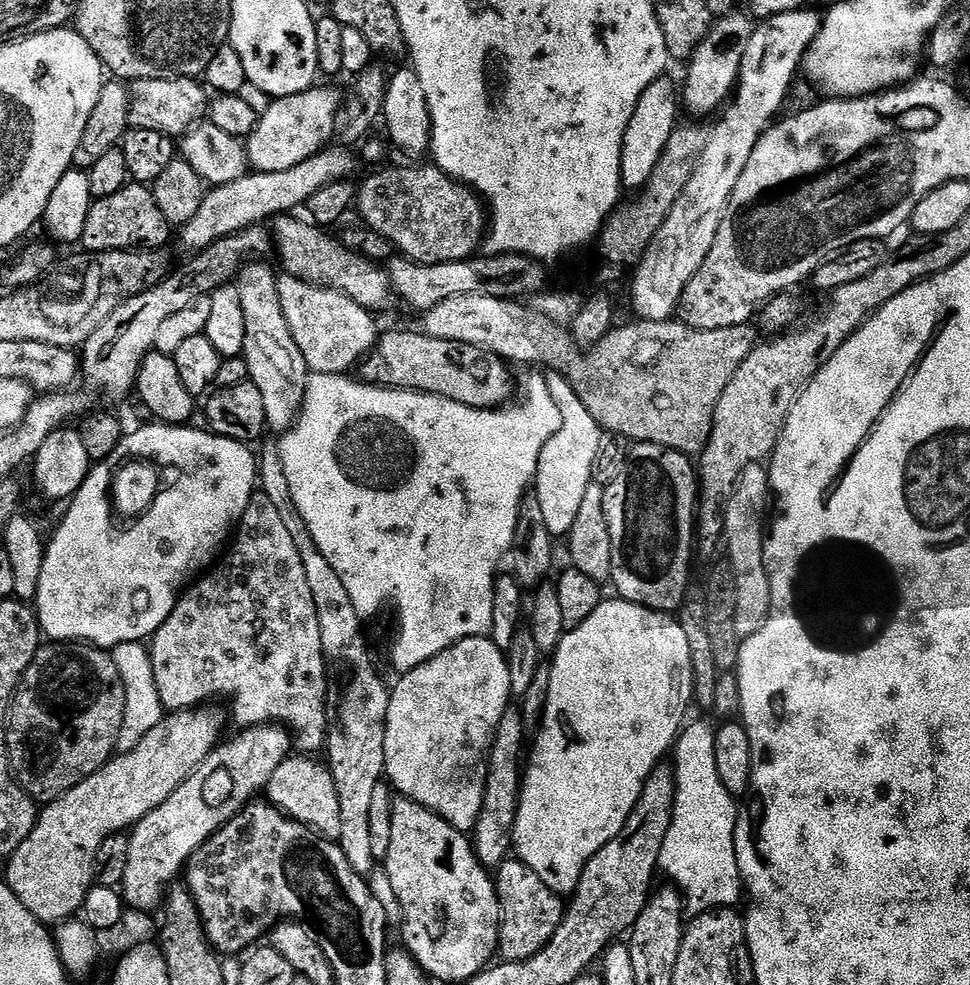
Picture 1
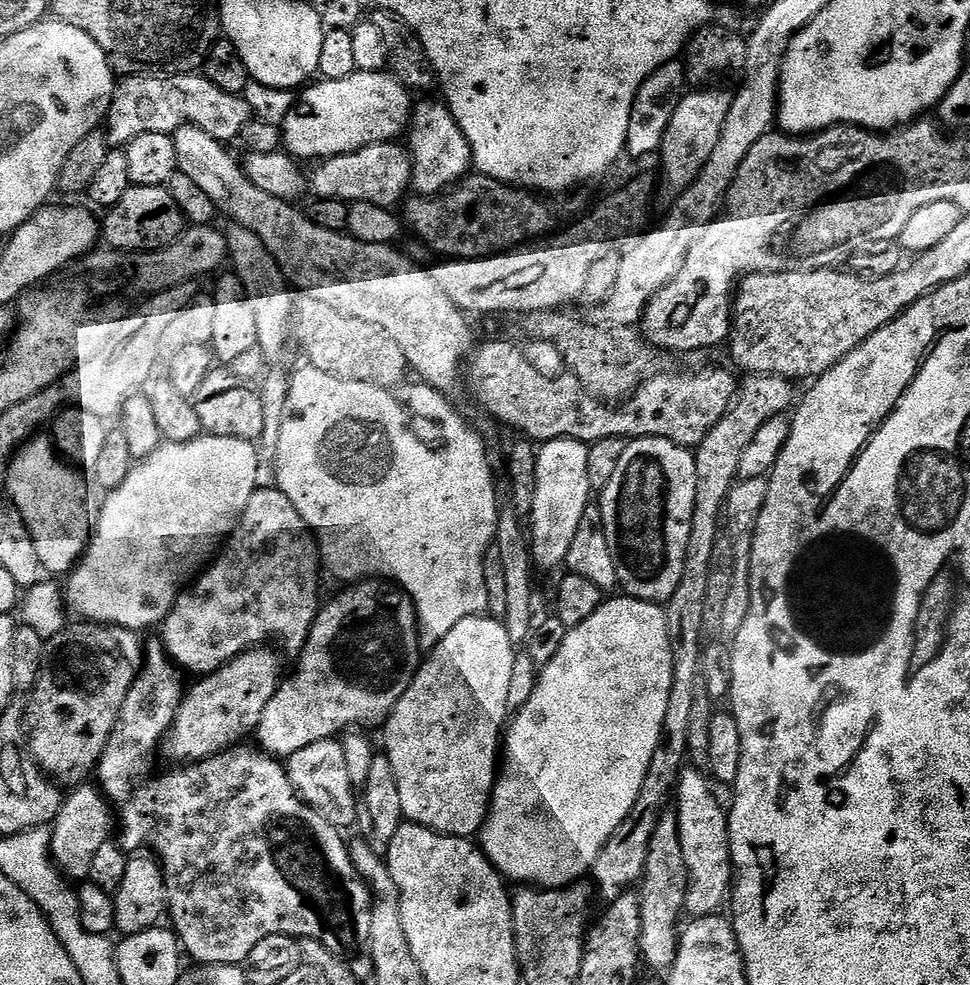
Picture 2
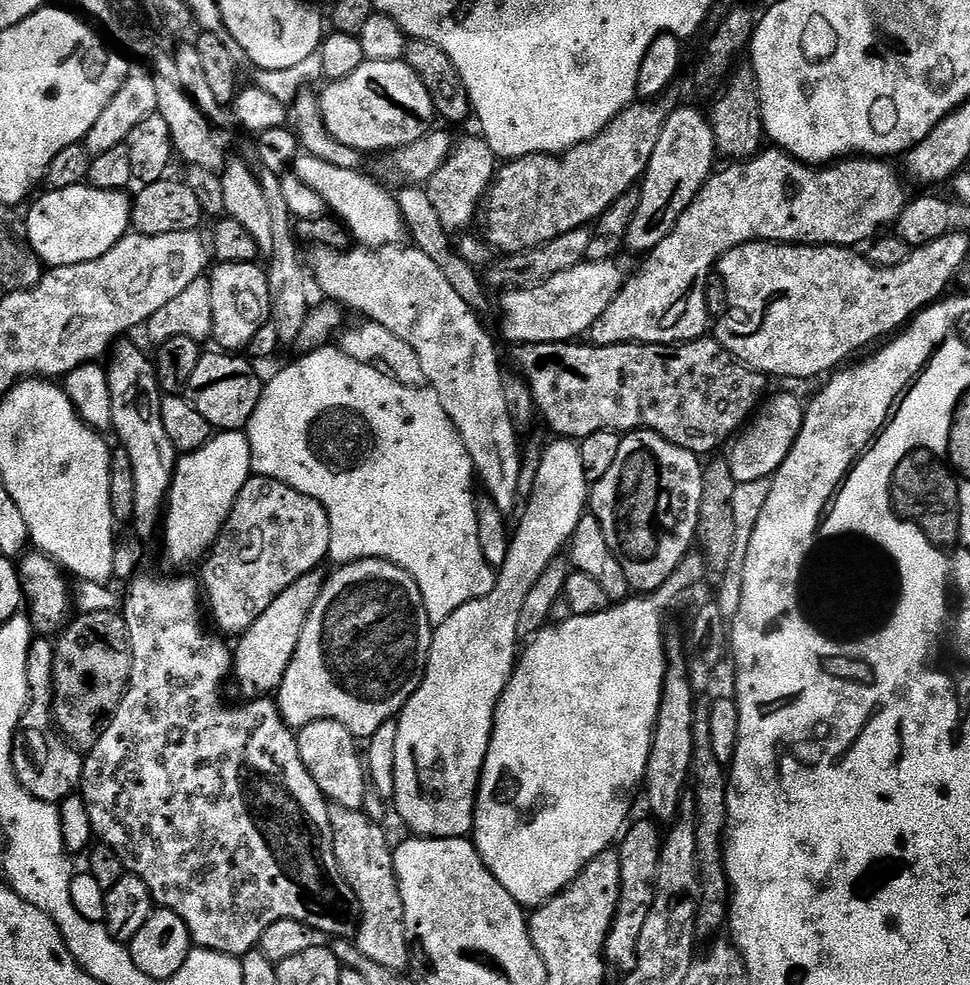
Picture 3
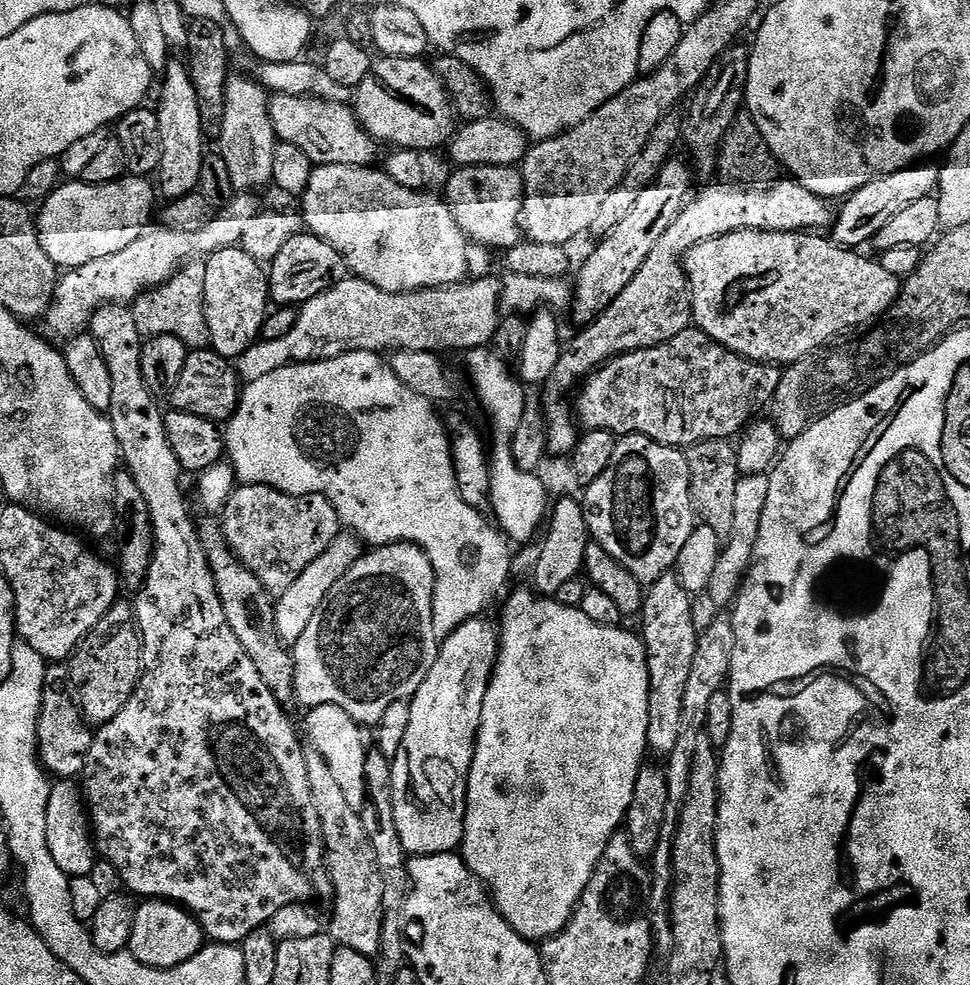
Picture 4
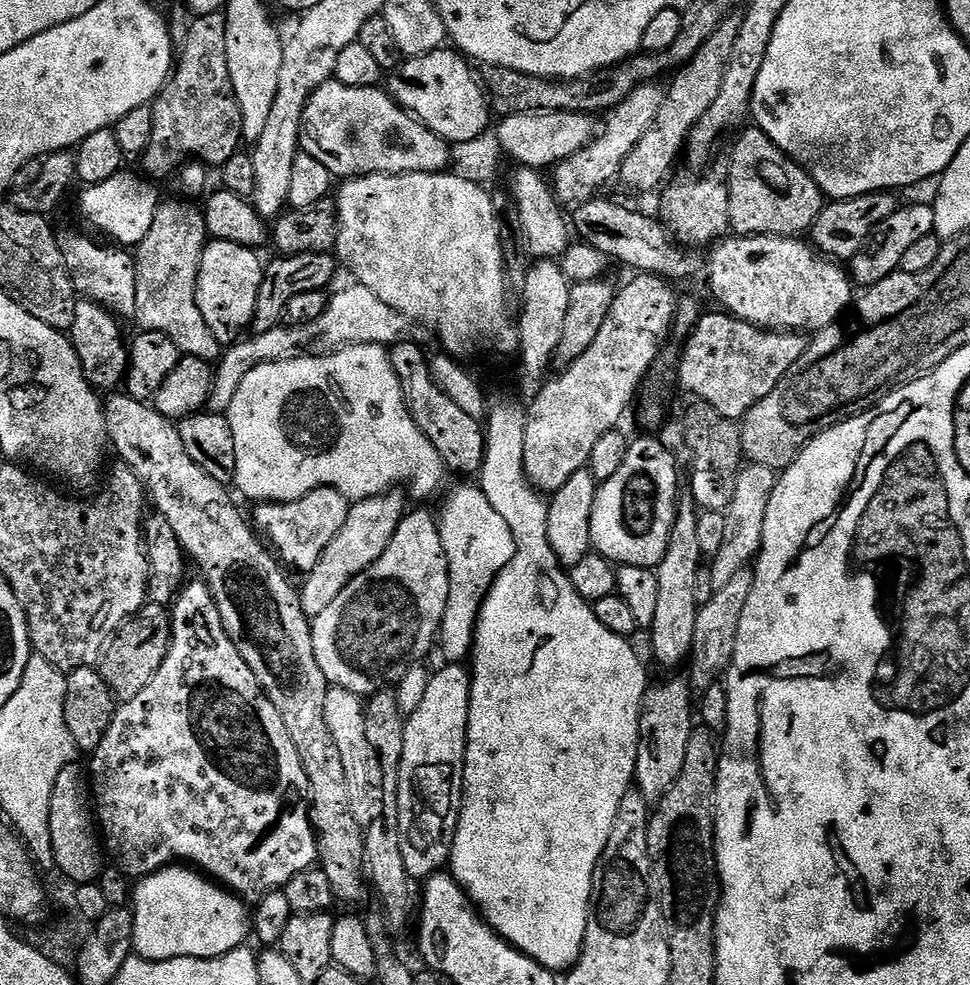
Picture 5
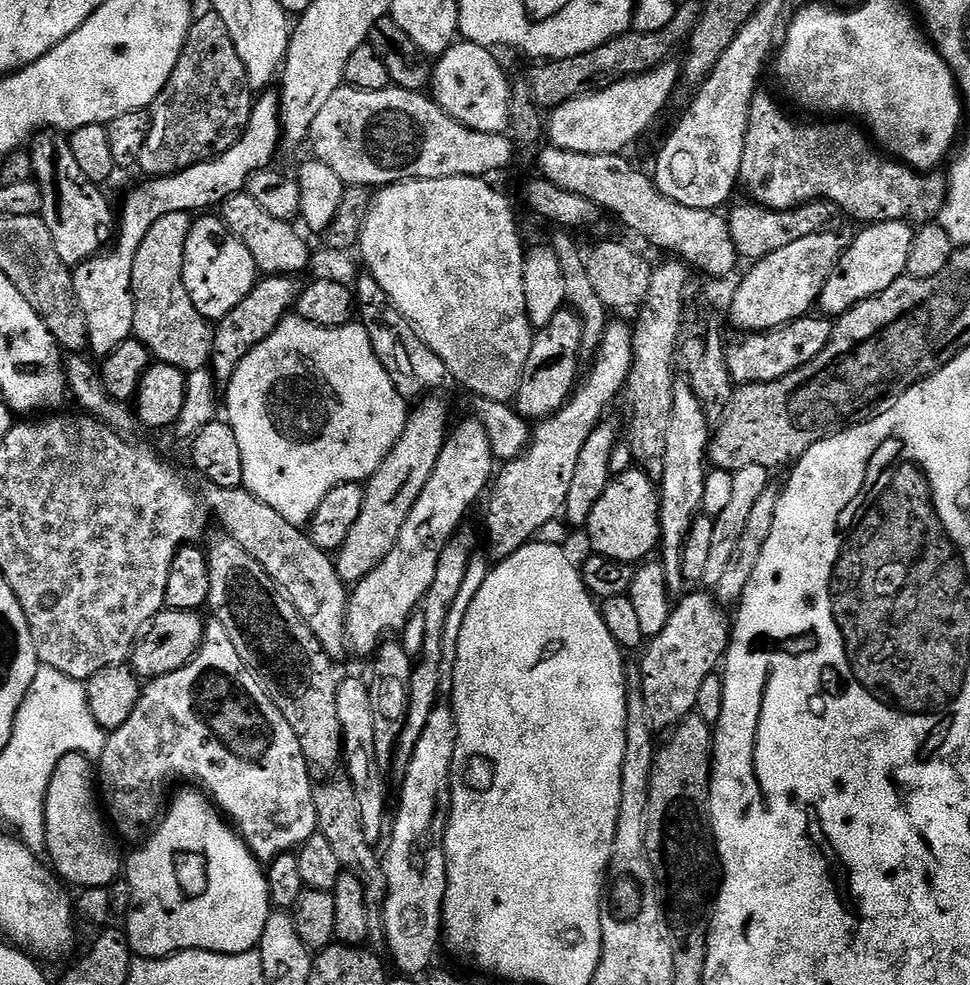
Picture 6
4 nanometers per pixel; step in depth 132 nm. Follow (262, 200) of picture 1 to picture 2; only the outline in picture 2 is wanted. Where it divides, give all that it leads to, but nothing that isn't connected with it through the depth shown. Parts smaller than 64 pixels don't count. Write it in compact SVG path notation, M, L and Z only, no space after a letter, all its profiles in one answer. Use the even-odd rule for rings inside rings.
M400 142L367 144L353 152L321 159L316 166L312 172L312 192L313 197L321 200L361 200L392 206L396 199L399 201L409 191L412 182L412 158L407 147Z

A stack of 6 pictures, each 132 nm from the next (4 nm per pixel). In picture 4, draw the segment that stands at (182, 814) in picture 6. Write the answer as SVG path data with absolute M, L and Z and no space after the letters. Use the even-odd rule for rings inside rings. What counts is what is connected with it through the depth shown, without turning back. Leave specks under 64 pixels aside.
M148 898L136 909L134 930L127 951L138 962L151 968L173 968L198 954L205 947L206 935L200 921L187 908L166 900Z

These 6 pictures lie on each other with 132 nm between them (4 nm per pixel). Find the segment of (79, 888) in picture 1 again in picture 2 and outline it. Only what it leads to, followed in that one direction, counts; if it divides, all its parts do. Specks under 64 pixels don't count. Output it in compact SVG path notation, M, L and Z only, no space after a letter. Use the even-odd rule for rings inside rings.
M257 646L248 649L247 652L235 656L227 664L216 669L215 672L207 673L196 685L189 687L180 701L180 709L172 720L172 727L168 729L167 736L162 741L162 750L165 751L174 762L195 762L203 760L207 756L213 756L225 748L235 745L244 735L255 733L260 725L262 714L274 698L276 689L282 683L280 676L280 660L268 649L268 646ZM88 782L81 783L72 793L63 797L63 804L56 812L54 819L50 824L50 847L52 849L52 861L60 869L65 877L71 878L76 882L84 882L88 880L88 871L90 870L90 858L94 854L94 850L98 850L98 846L109 843L110 836L108 831L114 828L114 812L110 807L109 801L106 799L103 791L99 787L91 788Z

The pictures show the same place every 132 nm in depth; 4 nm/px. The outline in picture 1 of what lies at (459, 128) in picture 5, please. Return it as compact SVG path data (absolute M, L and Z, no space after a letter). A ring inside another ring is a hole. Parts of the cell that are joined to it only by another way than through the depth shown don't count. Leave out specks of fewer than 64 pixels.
M313 86L305 92L275 97L258 116L256 129L246 137L249 165L257 172L290 170L333 143L342 111L341 93Z

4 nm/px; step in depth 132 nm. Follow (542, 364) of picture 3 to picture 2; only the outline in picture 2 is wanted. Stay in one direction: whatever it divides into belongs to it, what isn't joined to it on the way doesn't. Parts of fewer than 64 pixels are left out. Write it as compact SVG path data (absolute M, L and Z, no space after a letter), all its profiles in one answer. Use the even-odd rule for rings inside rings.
M488 340L485 344L477 343L475 347L471 349L470 355L466 360L466 388L472 391L472 396L493 416L496 420L501 420L504 424L509 424L512 428L517 428L523 437L533 442L545 442L554 439L576 439L585 442L591 442L594 440L601 440L602 438L610 438L611 436L623 436L625 438L635 438L638 436L661 436L666 438L670 442L675 444L681 444L686 449L695 450L702 442L702 438L706 438L706 434L710 432L718 424L721 417L728 412L728 407L732 404L732 401L736 398L738 391L738 376L735 371L727 372L724 368L696 368L693 372L660 372L649 375L647 379L641 383L640 387L627 397L619 406L613 406L611 403L605 402L600 399L599 396L593 396L589 392L588 387L581 382L577 376L571 374L561 374L558 376L547 376L546 374L540 374L534 370L533 366L526 360L526 355L523 354L522 347L519 343L511 344L508 340Z

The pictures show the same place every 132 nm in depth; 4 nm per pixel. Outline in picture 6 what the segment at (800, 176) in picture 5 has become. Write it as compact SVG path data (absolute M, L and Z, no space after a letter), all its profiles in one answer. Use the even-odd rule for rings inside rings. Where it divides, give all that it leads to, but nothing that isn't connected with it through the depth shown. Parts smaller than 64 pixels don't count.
M812 200L808 204L800 204L796 208L773 210L763 204L747 202L740 204L732 213L727 213L726 219L734 238L736 253L739 257L755 262L774 254L774 250L783 250L802 238L810 238L810 234L825 231L838 217L838 209L828 200Z

